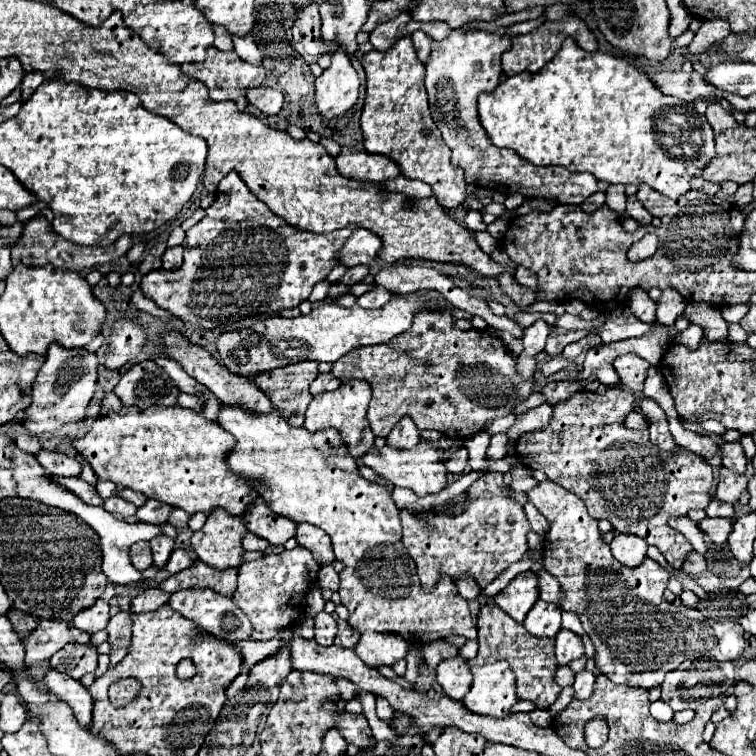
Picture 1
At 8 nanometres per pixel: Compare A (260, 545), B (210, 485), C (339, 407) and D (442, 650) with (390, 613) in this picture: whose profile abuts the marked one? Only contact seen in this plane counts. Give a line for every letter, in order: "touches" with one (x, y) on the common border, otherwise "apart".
A: apart
B: touches (228, 453)
C: touches (338, 434)
D: touches (433, 641)

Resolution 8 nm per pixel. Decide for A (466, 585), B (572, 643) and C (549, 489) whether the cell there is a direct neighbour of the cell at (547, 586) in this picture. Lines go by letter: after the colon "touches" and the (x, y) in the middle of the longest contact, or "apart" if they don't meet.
A: apart
B: apart
C: touches (559, 584)

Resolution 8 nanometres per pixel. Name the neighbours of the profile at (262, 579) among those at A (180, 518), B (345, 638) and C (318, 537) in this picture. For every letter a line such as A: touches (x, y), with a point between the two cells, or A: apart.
A: apart
B: apart
C: touches (311, 554)

